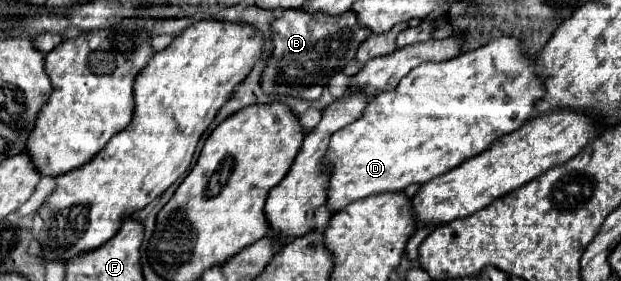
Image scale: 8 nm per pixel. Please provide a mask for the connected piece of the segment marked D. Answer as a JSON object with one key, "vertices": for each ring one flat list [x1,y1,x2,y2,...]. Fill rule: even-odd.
{"vertices":[[515,37,493,39,491,43,449,61,419,65,403,77,395,89,375,95,357,121,331,137,329,151,323,157,323,163,329,167,327,207,337,213,357,199,387,191,403,191,413,183,423,185,429,179,455,169,463,161,483,153,495,139,519,129,529,119,535,101,539,101,543,93,545,89,535,75,533,59,521,53,521,43]]}

